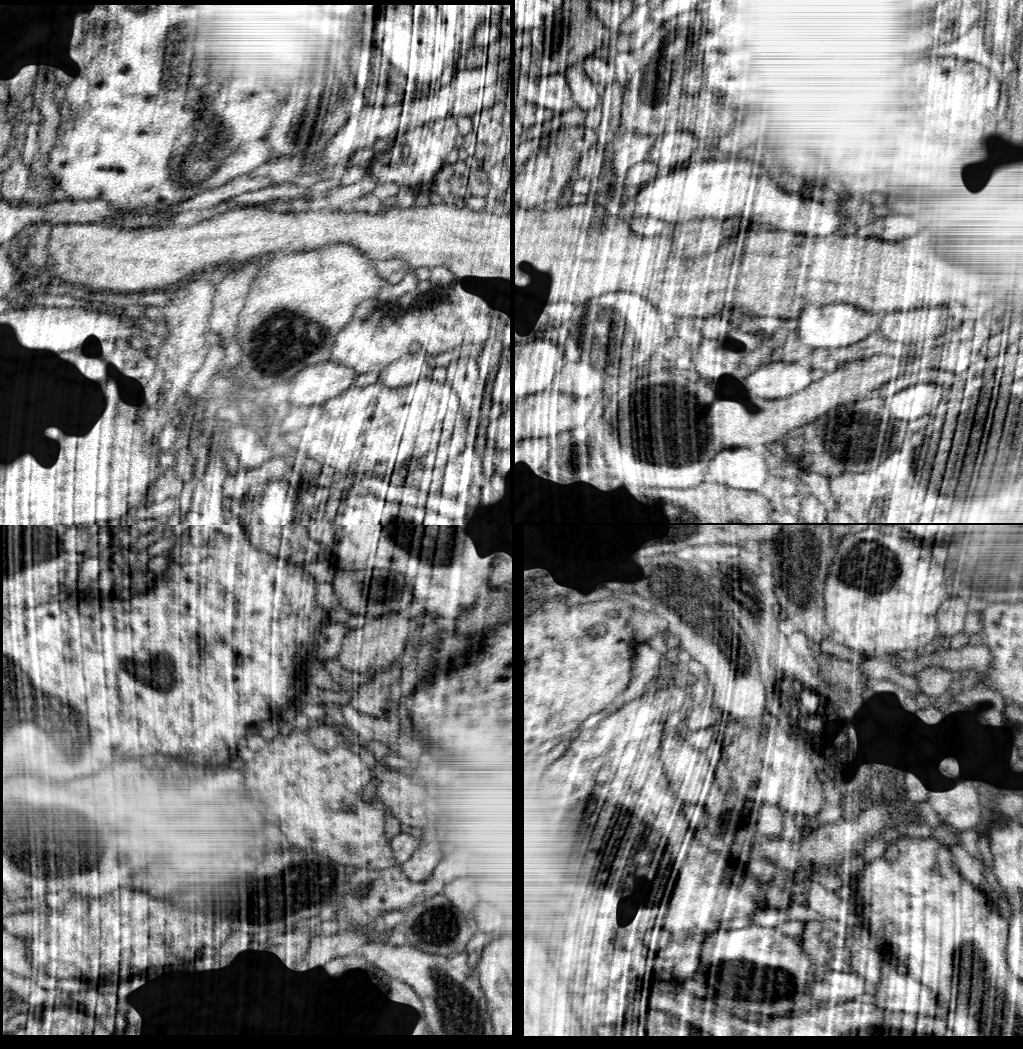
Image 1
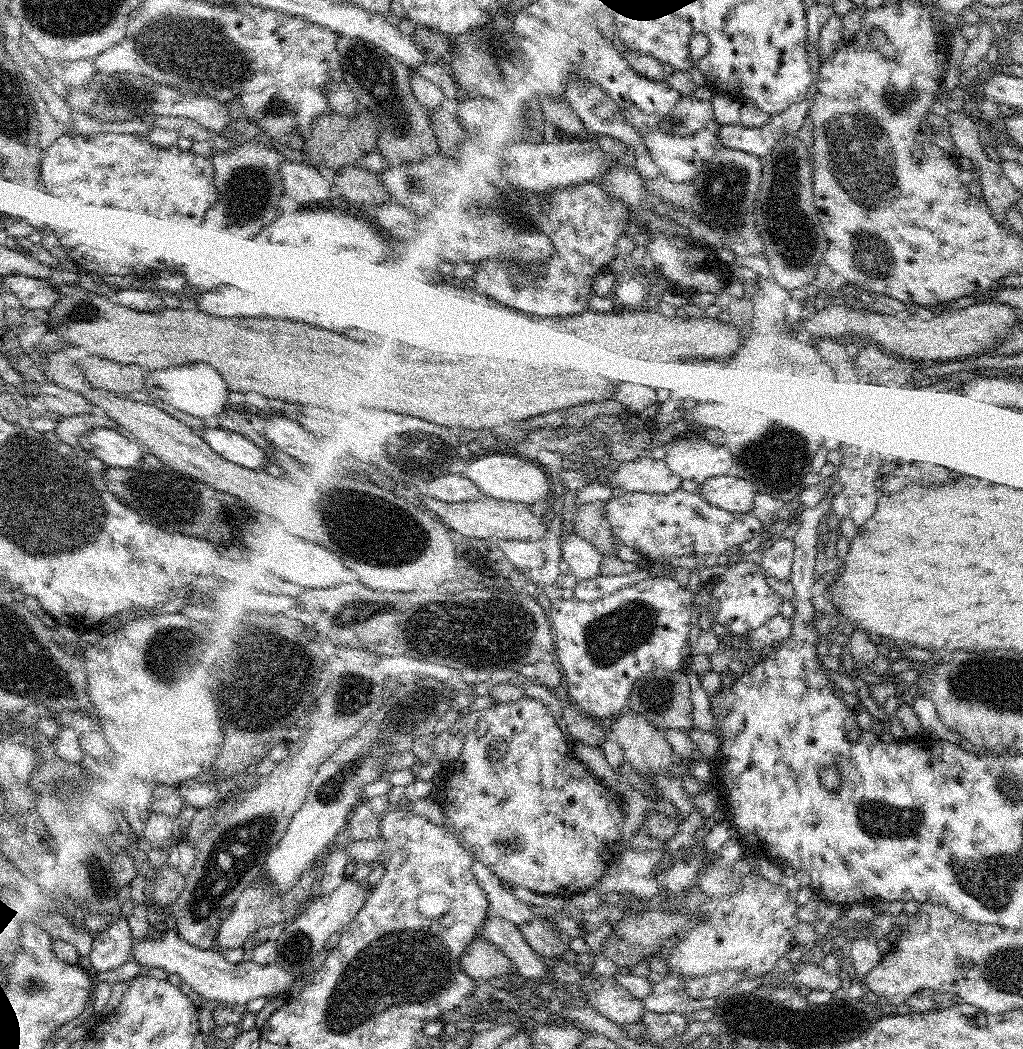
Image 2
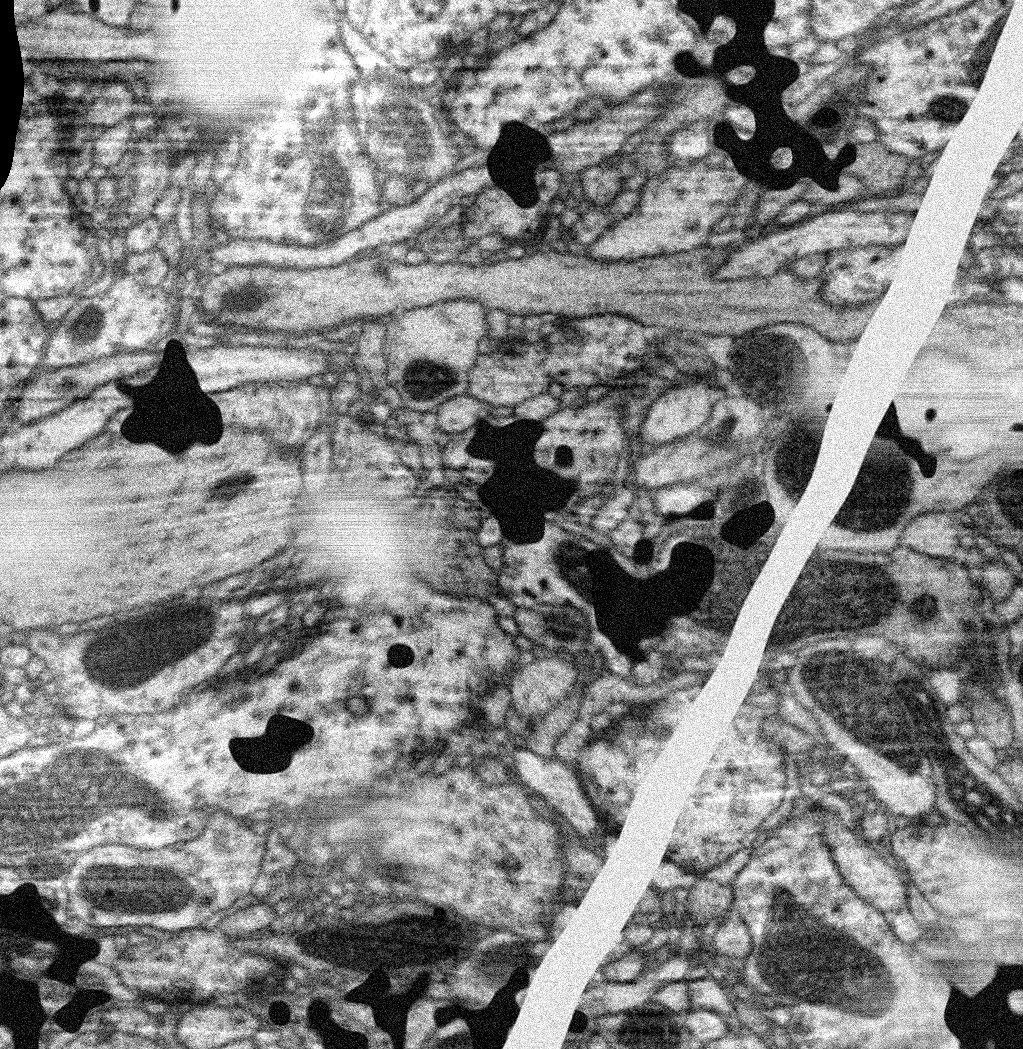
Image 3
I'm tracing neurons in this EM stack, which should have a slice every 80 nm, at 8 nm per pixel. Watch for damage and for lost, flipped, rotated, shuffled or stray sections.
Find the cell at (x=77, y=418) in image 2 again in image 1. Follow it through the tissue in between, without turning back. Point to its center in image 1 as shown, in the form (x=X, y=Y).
(x=930, y=376)

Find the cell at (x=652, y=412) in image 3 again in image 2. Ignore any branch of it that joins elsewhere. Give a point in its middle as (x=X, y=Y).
(x=502, y=477)

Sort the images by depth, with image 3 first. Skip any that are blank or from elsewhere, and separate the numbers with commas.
3, 1, 2

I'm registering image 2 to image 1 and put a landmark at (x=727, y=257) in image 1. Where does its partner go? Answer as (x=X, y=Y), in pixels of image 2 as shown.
(x=281, y=348)

